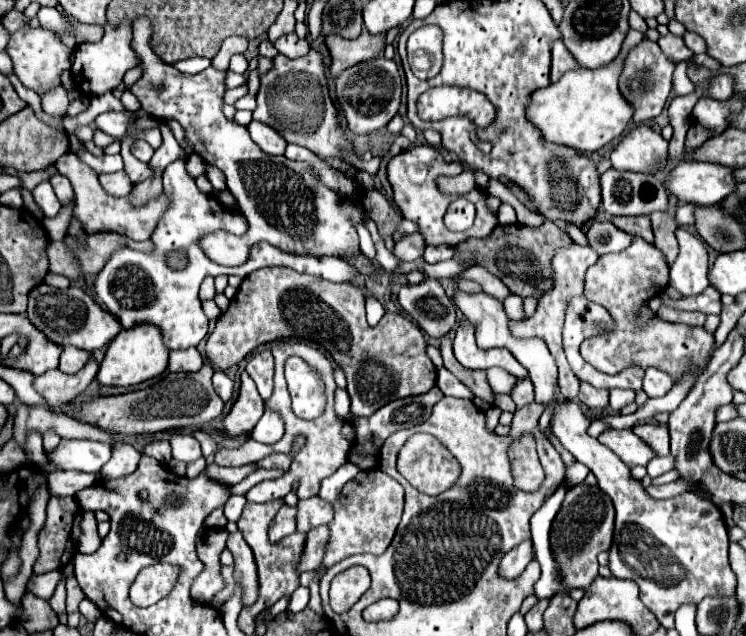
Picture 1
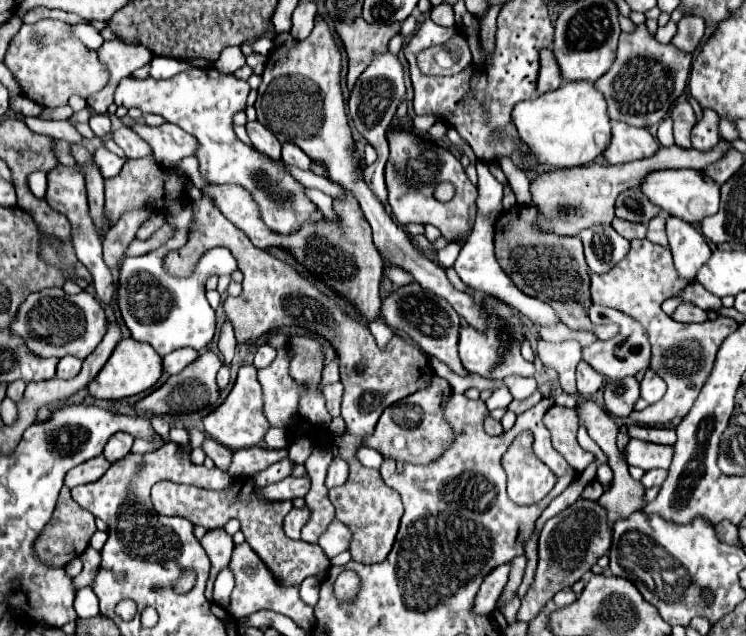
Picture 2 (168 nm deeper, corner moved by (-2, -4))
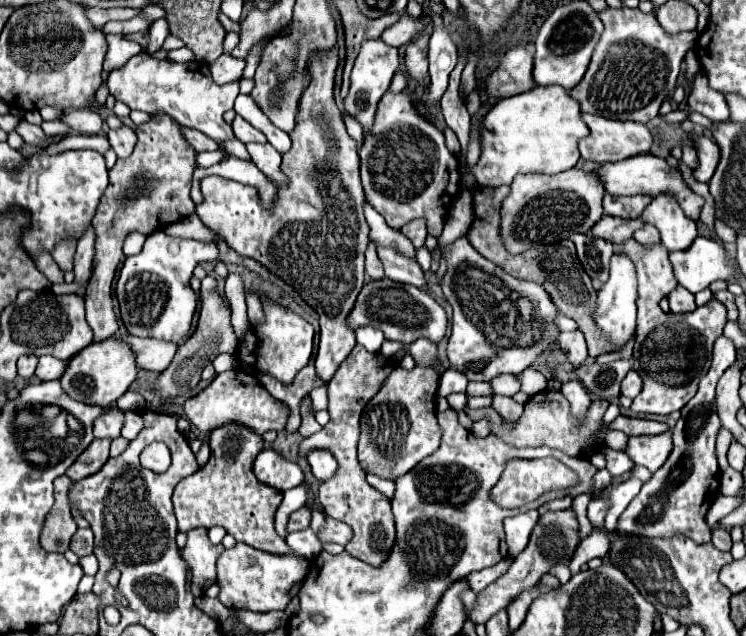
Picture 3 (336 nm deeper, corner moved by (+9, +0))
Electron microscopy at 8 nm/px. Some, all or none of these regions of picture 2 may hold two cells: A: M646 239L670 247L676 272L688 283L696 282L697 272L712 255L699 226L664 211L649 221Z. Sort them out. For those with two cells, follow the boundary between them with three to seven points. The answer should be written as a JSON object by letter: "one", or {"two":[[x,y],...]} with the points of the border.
{"A":{"two":[[670,216],[665,221],[665,232],[669,246]]}}

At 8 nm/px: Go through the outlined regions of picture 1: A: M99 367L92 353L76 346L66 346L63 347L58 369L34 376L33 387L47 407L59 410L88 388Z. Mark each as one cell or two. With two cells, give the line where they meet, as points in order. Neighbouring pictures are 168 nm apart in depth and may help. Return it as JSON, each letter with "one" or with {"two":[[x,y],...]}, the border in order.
{"A":{"two":[[91,354],[80,370],[75,373],[69,374],[58,369]]}}

